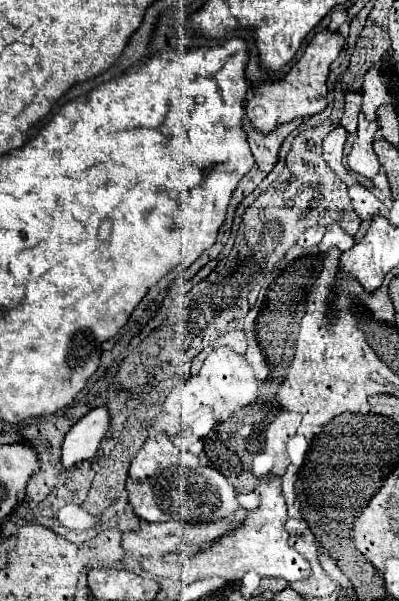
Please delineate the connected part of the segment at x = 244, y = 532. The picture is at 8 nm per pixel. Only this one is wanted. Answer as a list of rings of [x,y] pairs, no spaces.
[[[267,476],[257,488],[259,492],[259,508],[249,512],[245,520],[231,530],[227,536],[215,540],[209,548],[199,550],[195,554],[189,552],[177,552],[177,554],[165,554],[159,558],[141,558],[139,564],[145,572],[159,576],[159,578],[173,578],[181,580],[185,584],[191,584],[201,578],[223,578],[225,582],[237,582],[243,578],[247,570],[257,572],[259,576],[275,576],[283,578],[287,582],[297,582],[309,576],[309,562],[289,546],[289,534],[285,534],[283,524],[287,518],[287,506],[281,492],[281,478],[279,476]]]

